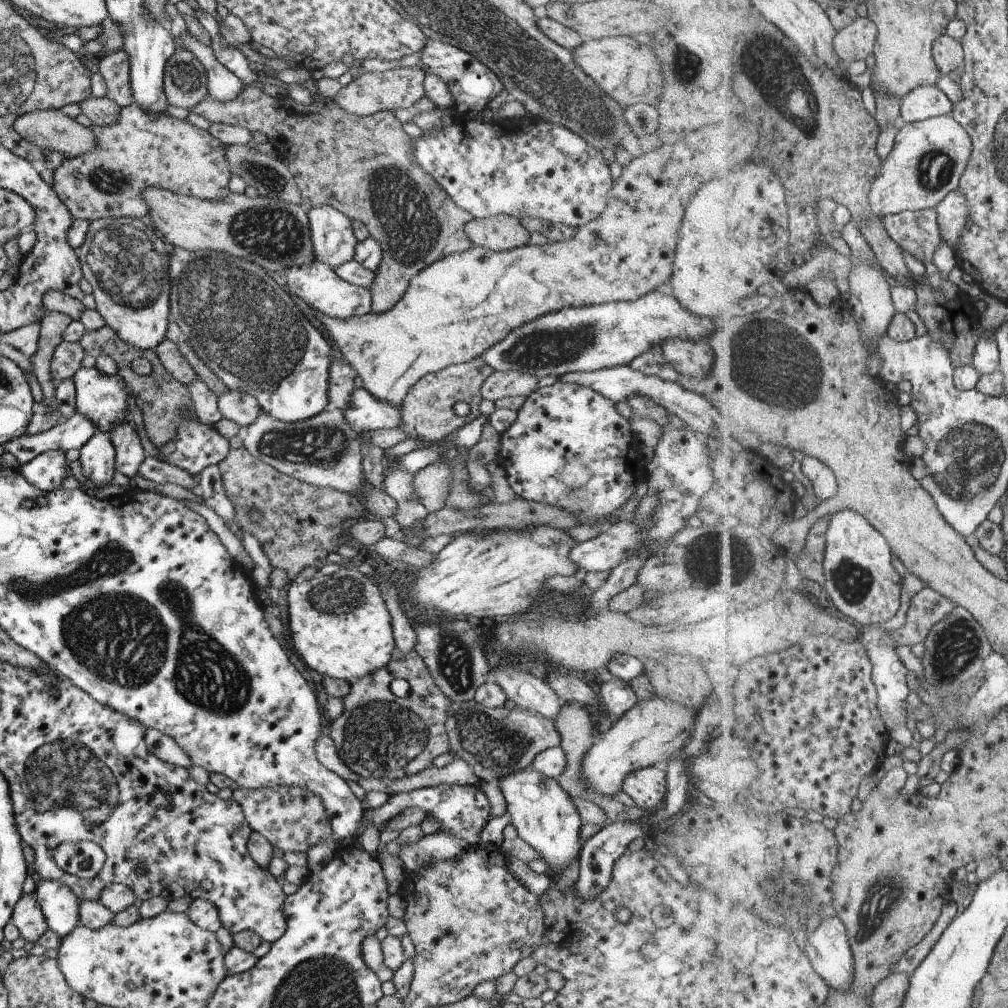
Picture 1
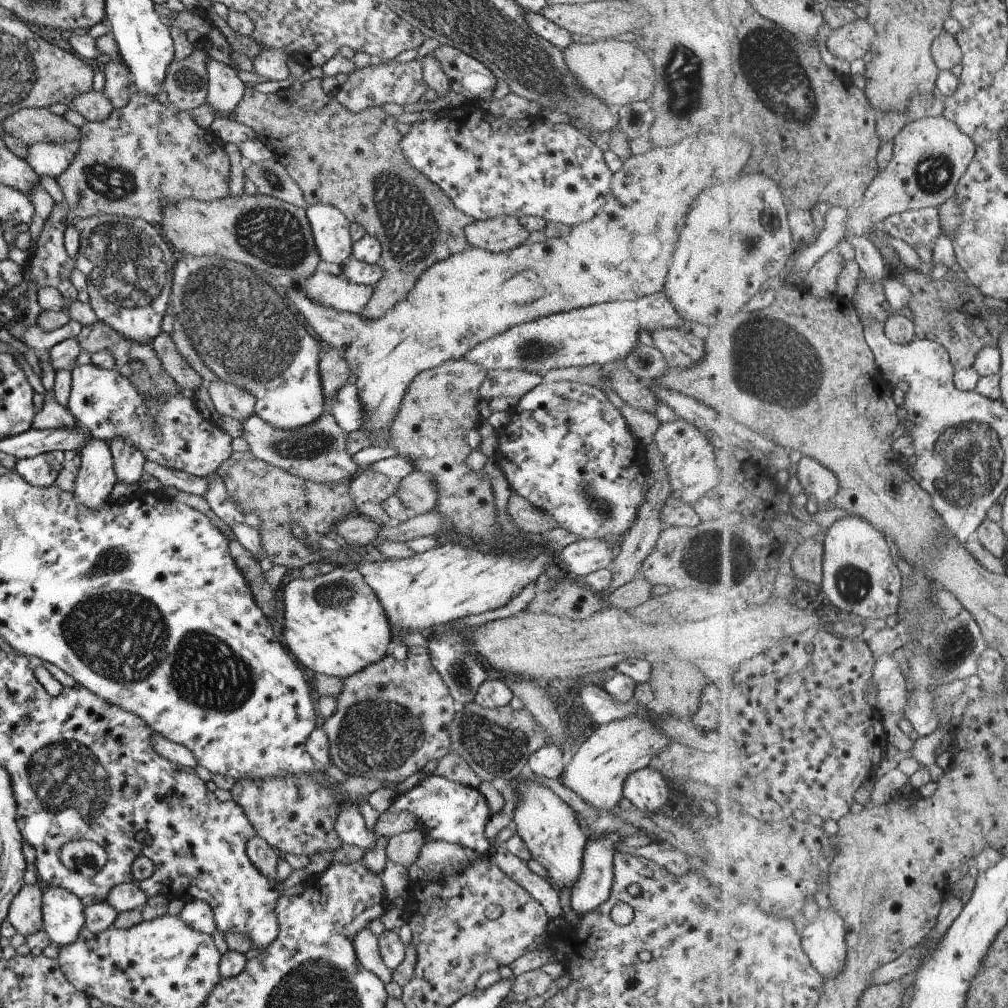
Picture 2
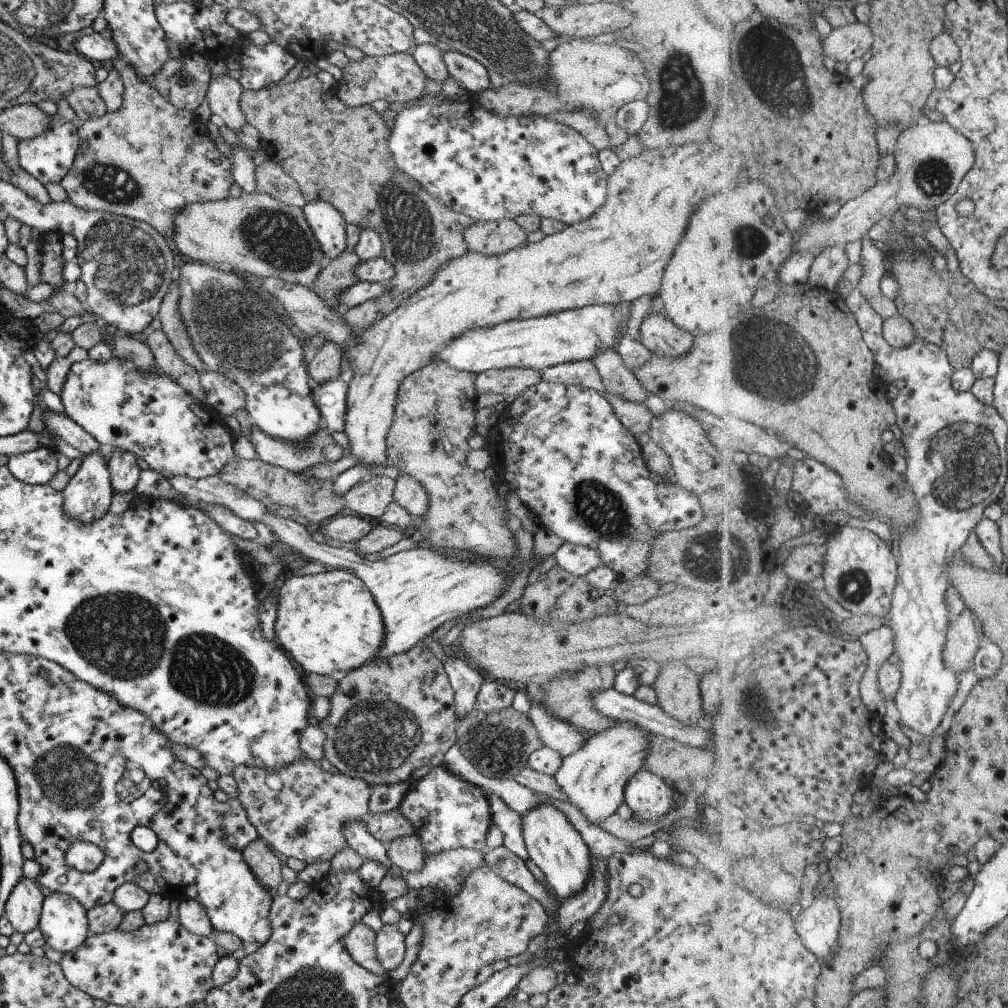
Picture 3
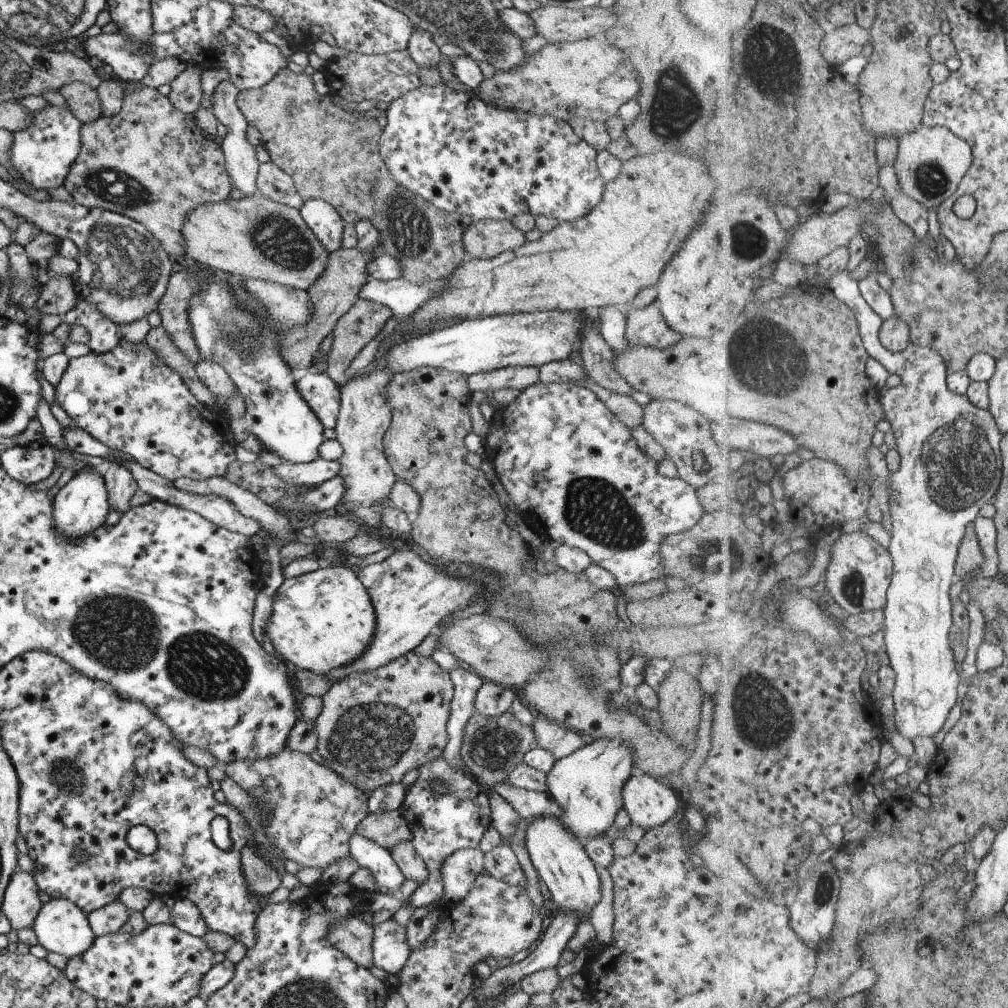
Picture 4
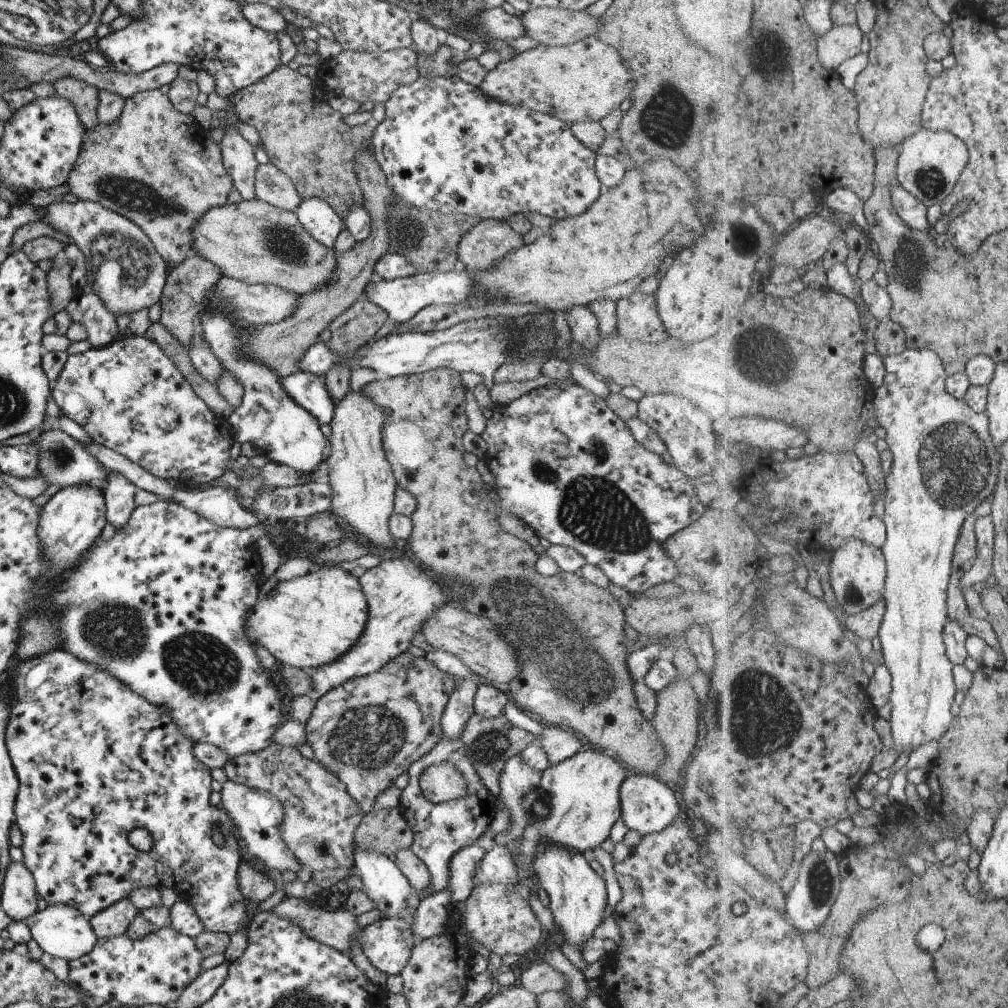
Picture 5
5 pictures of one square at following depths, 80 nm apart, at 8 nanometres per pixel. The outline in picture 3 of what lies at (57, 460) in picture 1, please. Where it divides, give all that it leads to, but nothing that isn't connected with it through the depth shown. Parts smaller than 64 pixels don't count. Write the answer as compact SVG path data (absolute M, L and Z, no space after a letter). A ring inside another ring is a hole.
M41 446L41 448L33 448L29 452L23 454L11 454L7 456L5 468L9 470L9 474L16 480L29 485L45 485L53 477L57 471L56 461L60 454L51 447Z

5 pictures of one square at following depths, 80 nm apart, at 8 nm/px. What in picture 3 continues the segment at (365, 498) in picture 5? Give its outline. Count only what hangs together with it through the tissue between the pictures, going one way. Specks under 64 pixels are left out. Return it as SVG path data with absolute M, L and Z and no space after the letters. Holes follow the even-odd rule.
M691 142L691 144L683 144L679 147L667 147L663 149L644 149L639 155L633 156L632 158L627 158L620 162L618 169L608 176L606 179L606 196L605 201L587 220L582 222L577 222L574 224L569 224L563 230L552 234L551 236L545 236L543 240L539 242L524 243L520 248L515 248L510 252L505 252L504 254L497 256L483 256L477 254L477 252L469 252L459 258L453 258L449 260L447 264L441 264L437 270L435 270L435 278L425 284L423 288L419 288L417 292L414 292L408 299L401 302L400 306L397 306L392 312L389 312L381 320L375 322L372 327L367 328L367 330L361 332L360 336L351 336L351 331L349 326L345 324L343 320L342 310L333 310L329 308L319 296L317 296L309 287L303 287L300 285L285 283L279 288L275 288L275 278L266 277L265 282L263 282L263 291L267 294L273 294L271 296L284 309L284 317L287 319L289 324L294 324L299 326L299 329L303 334L307 336L323 336L324 341L335 342L340 350L347 352L345 357L348 360L348 367L353 371L353 377L350 382L347 382L347 394L345 394L345 420L343 420L343 434L347 437L348 449L352 457L358 459L357 465L369 465L369 464L380 464L383 465L387 462L385 454L385 436L391 427L391 422L393 421L393 406L395 406L395 396L397 396L397 386L401 384L401 380L411 374L413 370L425 366L425 364L430 364L435 358L435 352L439 352L445 344L449 344L449 340L453 340L455 336L459 336L461 332L465 330L471 330L471 328L489 328L489 326L495 326L495 324L501 324L505 320L524 320L527 318L544 316L547 314L552 314L555 312L565 311L568 309L579 309L589 305L605 306L605 304L621 304L621 303L631 303L636 298L640 296L651 296L651 294L656 294L661 283L661 276L663 276L663 270L666 263L669 261L670 255L674 252L677 247L679 240L683 236L683 230L686 230L687 222L689 222L689 216L693 212L693 208L697 206L699 200L703 200L705 196L713 194L715 190L721 190L721 188L735 188L735 180L741 172L741 166L743 166L743 154L741 152L735 152L733 148L731 150L723 150L723 148L717 148L715 144L711 142Z

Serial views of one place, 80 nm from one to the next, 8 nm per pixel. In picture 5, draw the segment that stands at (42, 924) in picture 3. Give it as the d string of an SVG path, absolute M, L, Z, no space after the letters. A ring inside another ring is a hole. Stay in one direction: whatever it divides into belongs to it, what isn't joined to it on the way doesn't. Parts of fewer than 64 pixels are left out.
M61 903L42 905L37 912L27 917L23 922L29 927L32 939L43 952L50 954L53 958L63 958L67 962L88 953L97 939L88 919L74 906Z

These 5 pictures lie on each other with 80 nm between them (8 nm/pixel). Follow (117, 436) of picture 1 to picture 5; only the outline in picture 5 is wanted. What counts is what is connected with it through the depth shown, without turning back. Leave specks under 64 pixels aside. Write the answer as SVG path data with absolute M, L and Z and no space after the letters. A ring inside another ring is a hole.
M108 471L102 495L104 496L106 521L115 529L127 523L131 511L135 508L133 495L136 486L121 473Z

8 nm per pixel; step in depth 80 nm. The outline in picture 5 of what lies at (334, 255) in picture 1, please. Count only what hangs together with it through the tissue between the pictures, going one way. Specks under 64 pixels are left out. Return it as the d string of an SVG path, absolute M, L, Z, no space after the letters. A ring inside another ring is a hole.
M317 197L302 199L294 213L315 241L328 249L333 248L336 236L343 228L343 220L326 200Z

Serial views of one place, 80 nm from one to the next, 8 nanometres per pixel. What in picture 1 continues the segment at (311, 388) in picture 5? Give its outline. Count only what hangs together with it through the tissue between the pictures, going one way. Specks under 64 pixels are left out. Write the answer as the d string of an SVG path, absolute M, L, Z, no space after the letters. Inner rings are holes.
M354 388L350 404L341 414L345 422L359 434L377 428L397 428L402 424L399 407L379 400L365 389L359 388Z

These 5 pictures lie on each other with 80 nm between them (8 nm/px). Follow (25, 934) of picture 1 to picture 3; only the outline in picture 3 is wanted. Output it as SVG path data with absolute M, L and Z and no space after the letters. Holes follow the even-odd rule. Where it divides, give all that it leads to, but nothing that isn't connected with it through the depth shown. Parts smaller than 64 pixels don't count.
M19 878L9 892L3 912L12 930L22 935L37 928L44 894L34 880Z

